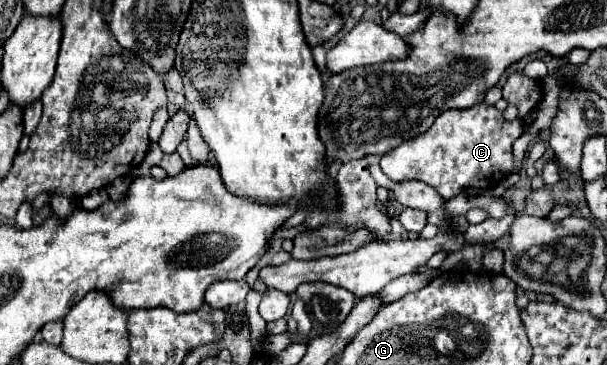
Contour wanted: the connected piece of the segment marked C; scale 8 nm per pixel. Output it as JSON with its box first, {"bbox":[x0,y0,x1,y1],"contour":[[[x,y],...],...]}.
{"bbox":[379,103,523,201],"contour":[[[477,103],[471,109],[449,109],[437,117],[429,131],[385,153],[379,165],[393,181],[417,179],[439,187],[441,199],[449,201],[465,189],[495,187],[505,175],[519,171],[513,163],[513,141],[523,133],[523,125],[523,119],[505,121],[503,113],[487,103]]]}

